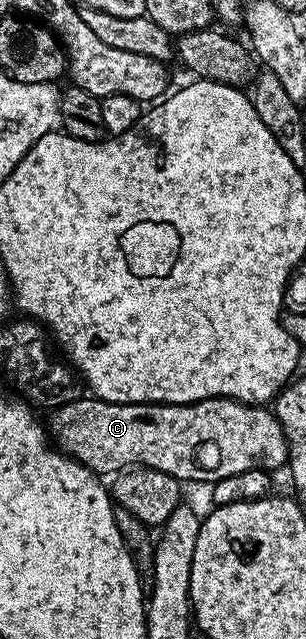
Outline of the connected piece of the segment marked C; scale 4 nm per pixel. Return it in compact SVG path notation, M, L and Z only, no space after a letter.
M81 396L73 404L65 404L54 411L50 418L49 430L54 445L67 457L100 476L114 476L120 470L148 466L178 478L183 484L213 484L225 476L237 476L237 472L249 472L256 468L275 472L278 466L286 467L289 462L287 437L274 413L266 405L251 406L248 402L238 402L236 398L206 398L189 404L160 404L108 402L105 398Z

